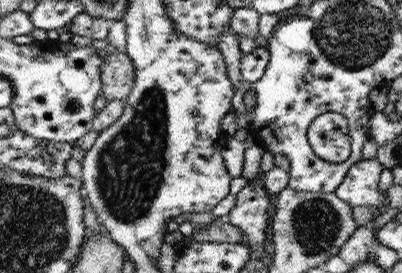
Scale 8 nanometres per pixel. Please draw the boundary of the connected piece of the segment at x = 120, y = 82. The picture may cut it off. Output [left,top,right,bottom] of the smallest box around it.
[103,54,135,100]

